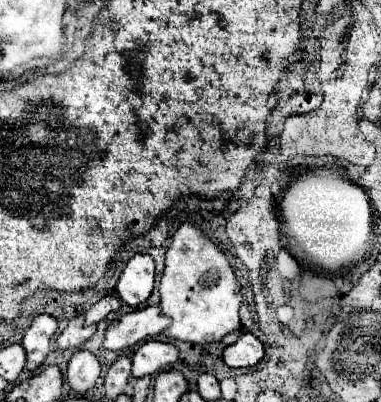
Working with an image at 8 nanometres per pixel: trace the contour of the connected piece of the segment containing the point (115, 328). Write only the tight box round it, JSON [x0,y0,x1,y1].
[105,306,171,350]

